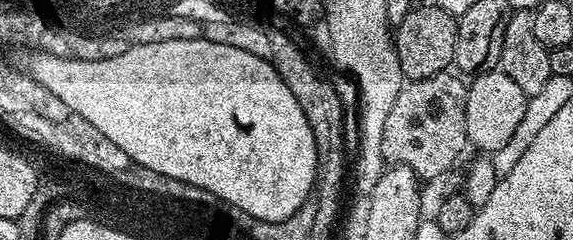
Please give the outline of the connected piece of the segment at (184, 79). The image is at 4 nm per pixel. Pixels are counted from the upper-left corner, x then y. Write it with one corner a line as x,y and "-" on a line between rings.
179,39
171,42
151,42
146,45
135,45
115,58
99,59
98,61
81,61
75,57
53,57
47,52
38,52
38,57
33,61
31,76
51,95
57,95
63,99
63,103
69,108
70,114
77,114
87,123
97,127
107,135
108,139
125,151
131,161
150,168
151,171
159,171
162,175
171,176
173,179
182,180
184,183
195,184
211,192
219,200
226,201
231,207
239,207
239,211
248,211
251,214
263,215
267,219
283,221
291,216
299,207
303,207
314,192
319,168
316,157
315,137
303,115
299,102
291,95
287,83
279,77
269,61
263,57
257,57
251,51
243,51
239,47
227,47
223,43
206,41
188,41

